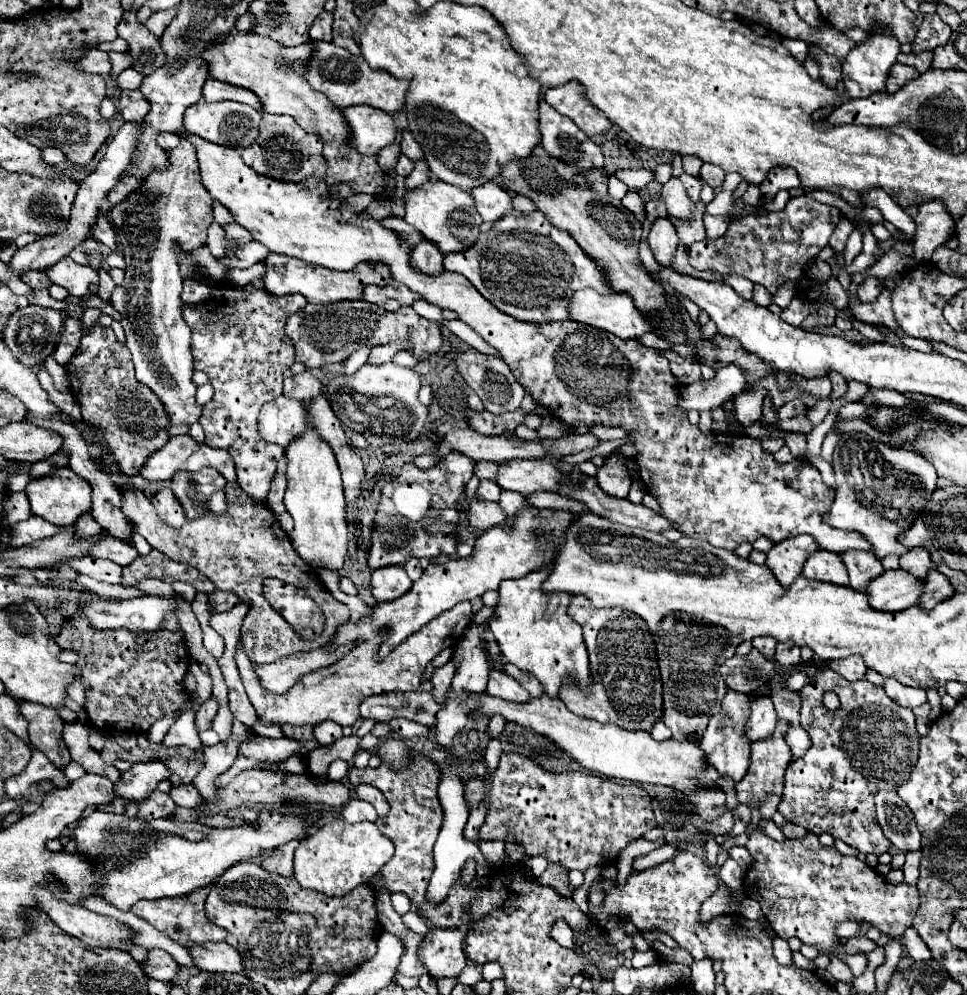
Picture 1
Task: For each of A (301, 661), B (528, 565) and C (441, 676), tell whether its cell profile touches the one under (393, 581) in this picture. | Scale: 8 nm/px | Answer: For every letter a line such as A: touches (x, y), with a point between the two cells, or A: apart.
A: apart
B: touches (396, 597)
C: apart

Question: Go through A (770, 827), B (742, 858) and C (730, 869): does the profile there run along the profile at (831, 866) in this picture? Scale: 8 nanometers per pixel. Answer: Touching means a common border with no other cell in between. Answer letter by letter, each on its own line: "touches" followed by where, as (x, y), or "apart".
A: touches (775, 839)
B: touches (752, 862)
C: touches (744, 878)

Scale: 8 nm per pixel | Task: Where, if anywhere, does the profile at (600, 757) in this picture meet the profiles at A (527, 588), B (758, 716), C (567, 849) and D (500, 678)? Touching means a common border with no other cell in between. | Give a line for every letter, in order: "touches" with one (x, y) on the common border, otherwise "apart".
A: touches (550, 697)
B: apart
C: touches (613, 778)
D: touches (506, 699)

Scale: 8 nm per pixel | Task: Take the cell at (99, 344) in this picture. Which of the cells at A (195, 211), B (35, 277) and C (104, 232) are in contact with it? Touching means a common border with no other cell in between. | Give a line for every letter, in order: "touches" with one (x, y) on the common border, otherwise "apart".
A: touches (160, 403)
B: apart
C: apart

